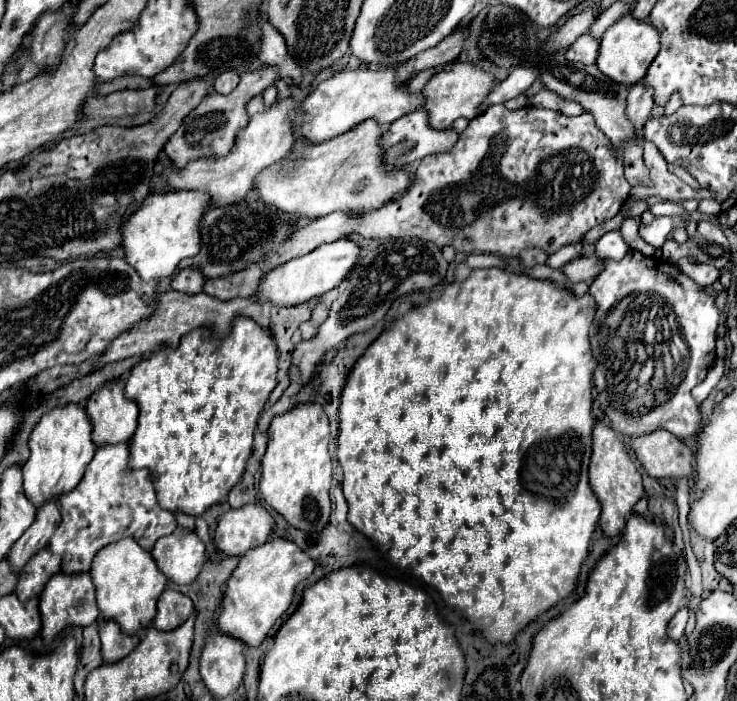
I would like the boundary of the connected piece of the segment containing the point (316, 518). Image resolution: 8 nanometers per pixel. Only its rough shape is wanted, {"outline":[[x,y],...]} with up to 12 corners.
{"outline":[[305,403],[271,421],[259,491],[291,527],[331,513],[329,419]]}

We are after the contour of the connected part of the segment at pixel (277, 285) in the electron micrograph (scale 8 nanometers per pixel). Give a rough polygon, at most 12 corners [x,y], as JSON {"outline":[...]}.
{"outline":[[323,243],[263,275],[255,297],[287,307],[351,273],[359,245]]}

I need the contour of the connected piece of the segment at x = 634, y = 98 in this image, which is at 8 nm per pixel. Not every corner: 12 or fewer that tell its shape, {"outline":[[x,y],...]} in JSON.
{"outline":[[645,81],[627,95],[627,113],[643,141],[643,125],[653,109],[653,89]]}

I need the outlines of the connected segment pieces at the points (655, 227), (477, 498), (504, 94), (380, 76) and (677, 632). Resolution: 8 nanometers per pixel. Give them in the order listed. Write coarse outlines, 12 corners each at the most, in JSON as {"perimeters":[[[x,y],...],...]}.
{"perimeters":[[[655,217],[651,225],[639,225],[647,243],[661,247],[673,229],[671,217]],[[475,269],[339,405],[349,523],[487,643],[577,589],[595,301]],[[535,67],[513,69],[487,95],[489,105],[505,103],[525,93],[537,77]],[[393,69],[319,83],[293,117],[317,145],[361,121],[383,127],[423,107]],[[679,609],[669,621],[667,633],[673,641],[683,635],[687,609]]]}

